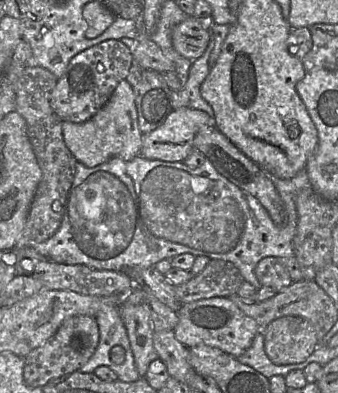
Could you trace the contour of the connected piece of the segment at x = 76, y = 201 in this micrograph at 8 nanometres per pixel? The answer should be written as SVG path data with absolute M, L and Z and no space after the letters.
M137 155L130 161L124 161L120 158L112 158L93 168L88 168L84 164L77 162L73 184L69 193L67 206L62 219L61 226L57 232L48 240L34 246L34 249L46 257L48 260L65 264L65 265L83 265L95 270L111 270L123 271L126 268L141 267L148 268L162 259L172 259L173 257L183 254L191 253L195 257L199 255L207 256L210 259L224 259L231 261L239 269L245 281L253 285L257 290L261 284L255 275L255 268L258 262L267 256L286 257L294 255L293 238L296 234L298 215L296 211L296 196L302 189L310 187L306 169L303 169L298 174L290 179L281 179L268 172L266 175L272 180L278 194L280 195L287 213L287 224L284 227L277 226L269 216L267 210L261 205L259 200L240 189L229 180L220 175L213 167L212 163L205 158L203 164L196 168L189 168L184 162L166 162L161 160L149 160L142 155Z

